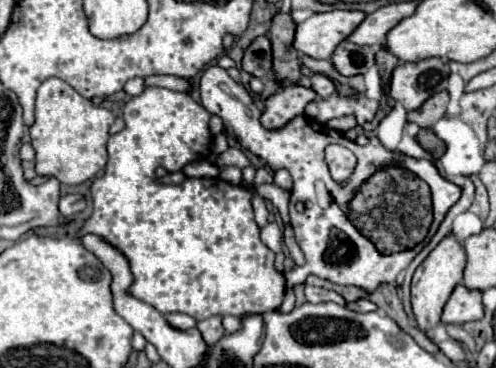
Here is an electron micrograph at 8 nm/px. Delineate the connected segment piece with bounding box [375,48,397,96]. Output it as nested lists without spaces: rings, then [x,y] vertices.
[[[379,48],[375,58],[377,58],[377,68],[379,68],[379,74],[381,74],[381,80],[383,80],[383,86],[385,86],[385,96],[387,96],[387,92],[389,92],[387,86],[389,86],[389,80],[391,80],[391,72],[397,66],[397,58],[391,52],[387,52],[385,48]]]

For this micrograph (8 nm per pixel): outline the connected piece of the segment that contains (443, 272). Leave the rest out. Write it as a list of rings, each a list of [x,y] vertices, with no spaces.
[[[447,234],[437,244],[437,248],[419,264],[419,268],[413,274],[413,282],[411,282],[411,304],[413,304],[417,326],[421,330],[429,330],[435,324],[439,324],[439,318],[441,318],[445,302],[449,300],[449,294],[463,278],[463,268],[465,268],[465,250],[453,234]]]

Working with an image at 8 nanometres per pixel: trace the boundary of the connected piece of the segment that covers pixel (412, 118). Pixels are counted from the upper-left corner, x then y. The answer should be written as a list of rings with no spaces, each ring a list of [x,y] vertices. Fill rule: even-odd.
[[[439,92],[433,98],[429,98],[421,108],[413,110],[407,114],[409,122],[415,122],[419,128],[433,128],[433,124],[445,116],[447,110],[447,102],[449,102],[449,94],[447,92]]]

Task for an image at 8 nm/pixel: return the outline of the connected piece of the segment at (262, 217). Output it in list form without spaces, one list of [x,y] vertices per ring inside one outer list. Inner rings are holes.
[[[257,194],[253,196],[253,208],[255,208],[255,222],[257,222],[259,228],[263,228],[263,226],[267,224],[267,216],[269,216],[269,212],[267,212],[267,208],[265,208],[263,198],[259,198]]]

